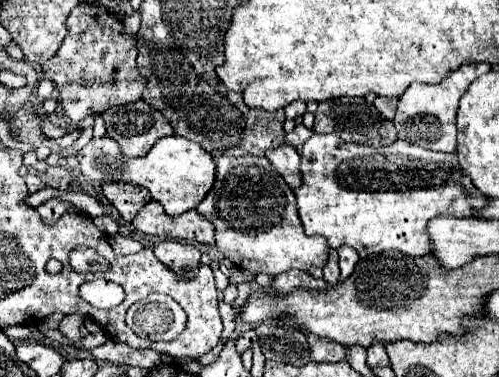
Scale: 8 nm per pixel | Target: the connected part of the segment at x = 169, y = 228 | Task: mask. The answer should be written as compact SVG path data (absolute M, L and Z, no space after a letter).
M150 201L134 219L132 225L158 239L186 239L206 245L214 245L214 225L198 215L194 209L182 213L180 217L170 217L164 213L158 201Z

